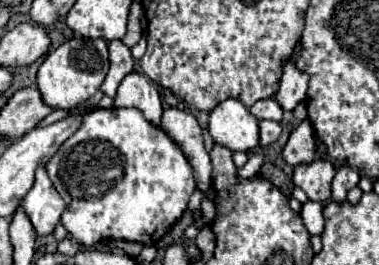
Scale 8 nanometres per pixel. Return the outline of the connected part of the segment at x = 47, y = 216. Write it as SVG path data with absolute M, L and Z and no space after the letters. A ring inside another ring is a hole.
M44 164L36 170L36 182L22 198L22 208L30 218L32 226L36 228L38 236L46 236L54 232L54 226L60 222L60 214L64 212L66 204L52 186Z

